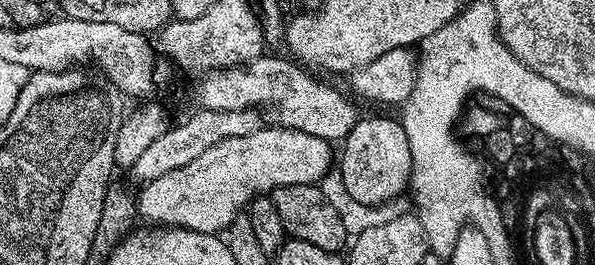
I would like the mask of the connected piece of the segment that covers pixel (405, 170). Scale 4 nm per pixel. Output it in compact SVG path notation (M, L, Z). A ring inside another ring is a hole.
M358 118L340 147L339 168L344 184L351 196L361 201L363 206L392 203L406 194L411 177L411 145L403 125L396 118Z

